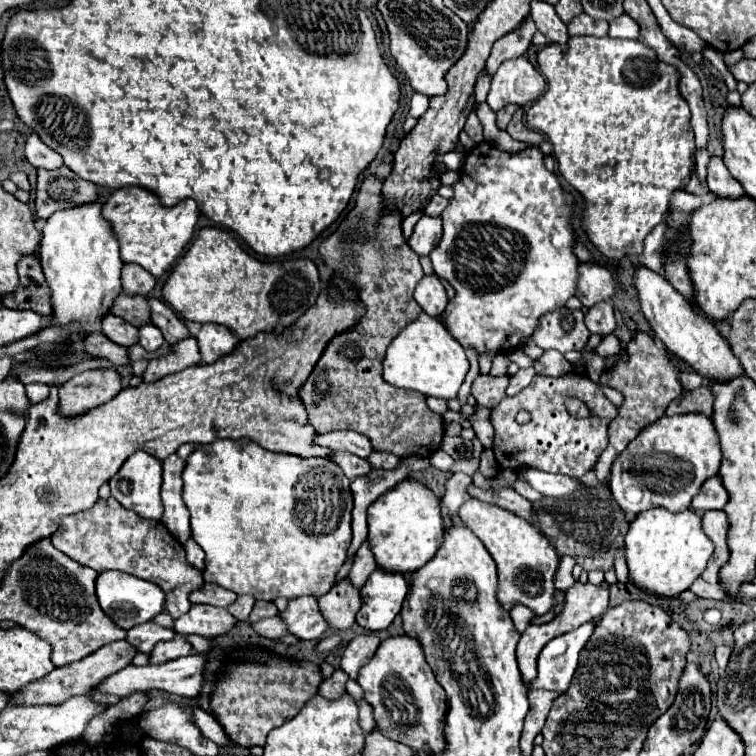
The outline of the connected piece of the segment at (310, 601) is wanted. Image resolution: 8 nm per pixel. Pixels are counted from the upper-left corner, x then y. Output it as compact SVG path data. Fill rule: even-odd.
M312 595L292 599L280 617L286 621L290 633L300 639L320 639L330 629L328 621L318 609L318 599Z

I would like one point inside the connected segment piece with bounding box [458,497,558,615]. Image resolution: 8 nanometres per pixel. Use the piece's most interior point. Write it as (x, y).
(527, 562)

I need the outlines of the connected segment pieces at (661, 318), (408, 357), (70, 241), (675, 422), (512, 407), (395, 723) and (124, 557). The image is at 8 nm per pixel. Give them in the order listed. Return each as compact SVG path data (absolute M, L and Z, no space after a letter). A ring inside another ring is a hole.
M638 265L634 273L634 285L638 289L642 313L646 315L652 331L678 359L692 365L708 381L728 381L738 375L744 375L738 357L734 357L728 341L716 331L714 323L710 323L698 309L694 309L690 301L680 291L676 291L674 285L670 285L670 281L662 273Z
M422 313L414 323L402 329L402 333L390 343L384 359L384 379L394 387L414 389L424 393L426 397L440 399L456 399L460 385L470 369L464 347L454 341L454 337L446 331L446 327Z
M106 191L98 193L98 201L62 209L52 213L46 219L46 225L42 229L42 243L40 243L40 261L44 267L46 281L52 289L52 309L54 309L54 325L66 325L70 321L80 321L82 327L78 335L100 331L100 319L108 313L114 297L120 293L120 269L122 269L122 257L118 249L118 239L112 229L112 223L102 217L102 205L106 201Z
M694 413L662 417L642 429L614 459L608 487L628 515L642 513L650 507L666 507L678 513L690 507L692 497L708 477L718 475L720 459L720 441L712 419Z
M568 373L562 377L544 377L544 375L536 375L532 379L532 383L522 389L520 393L516 393L514 397L506 397L498 409L492 411L492 425L494 425L494 455L496 461L500 465L500 469L518 469L518 465L534 465L536 469L546 469L550 473L570 473L570 477L582 477L586 471L592 469L592 465L596 463L596 459L600 457L600 453L606 449L608 445L608 421L614 419L618 413L618 409L598 391L596 383L590 381L588 375L578 375L578 373ZM568 397L578 397L582 399L590 411L594 413L594 417L590 419L574 419L568 411L564 401ZM518 411L528 411L532 417L526 425L518 425L516 423L516 413Z
M396 635L380 643L378 651L358 673L358 683L364 689L364 697L374 707L374 719L382 733L418 751L422 745L430 745L432 753L438 753L444 745L444 717L446 717L446 693L438 685L430 665L426 663L422 645L416 637Z
M114 497L98 499L90 509L62 517L58 531L52 535L52 543L68 557L98 573L120 569L154 581L166 595L164 611L168 611L172 619L184 615L192 607L190 593L204 585L202 571L186 561L182 543L178 543L160 521L142 519L138 513L122 507Z

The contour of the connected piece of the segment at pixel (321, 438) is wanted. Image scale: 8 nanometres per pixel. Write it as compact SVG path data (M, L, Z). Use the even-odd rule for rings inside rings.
M354 431L322 433L316 437L316 441L324 447L334 449L334 451L348 451L348 453L354 453L358 457L368 457L370 453L374 453L372 441L368 437L364 437L362 433L354 433Z

